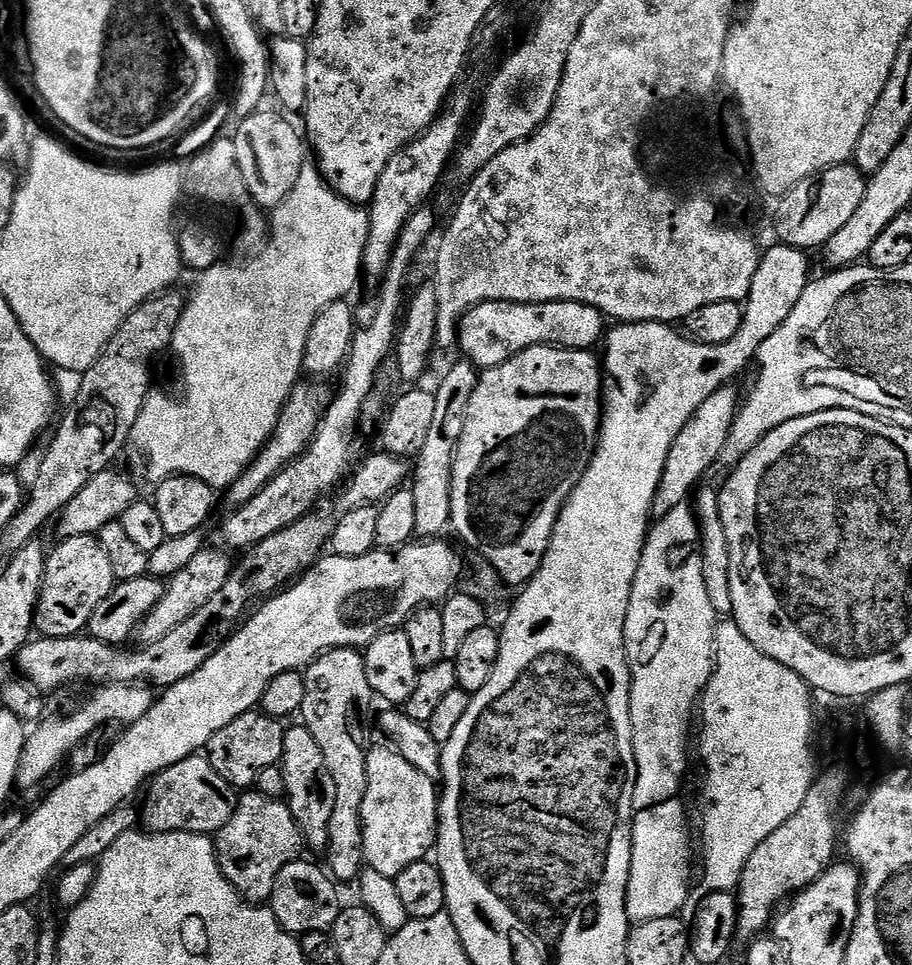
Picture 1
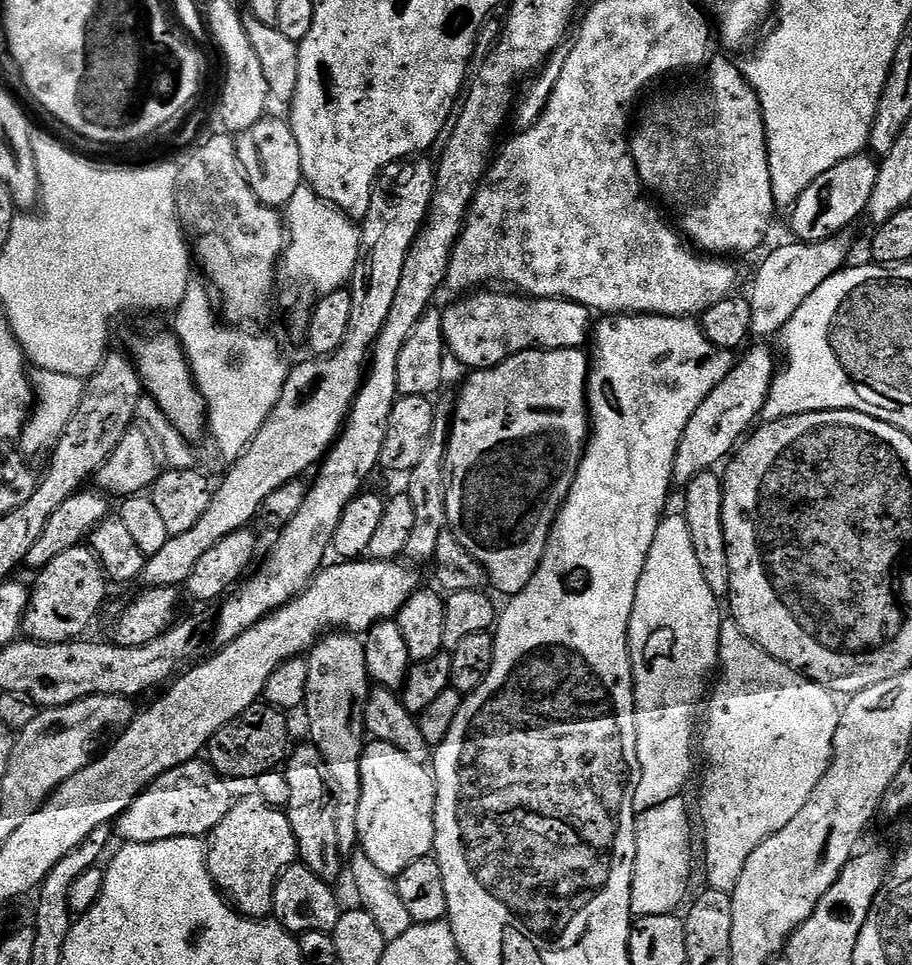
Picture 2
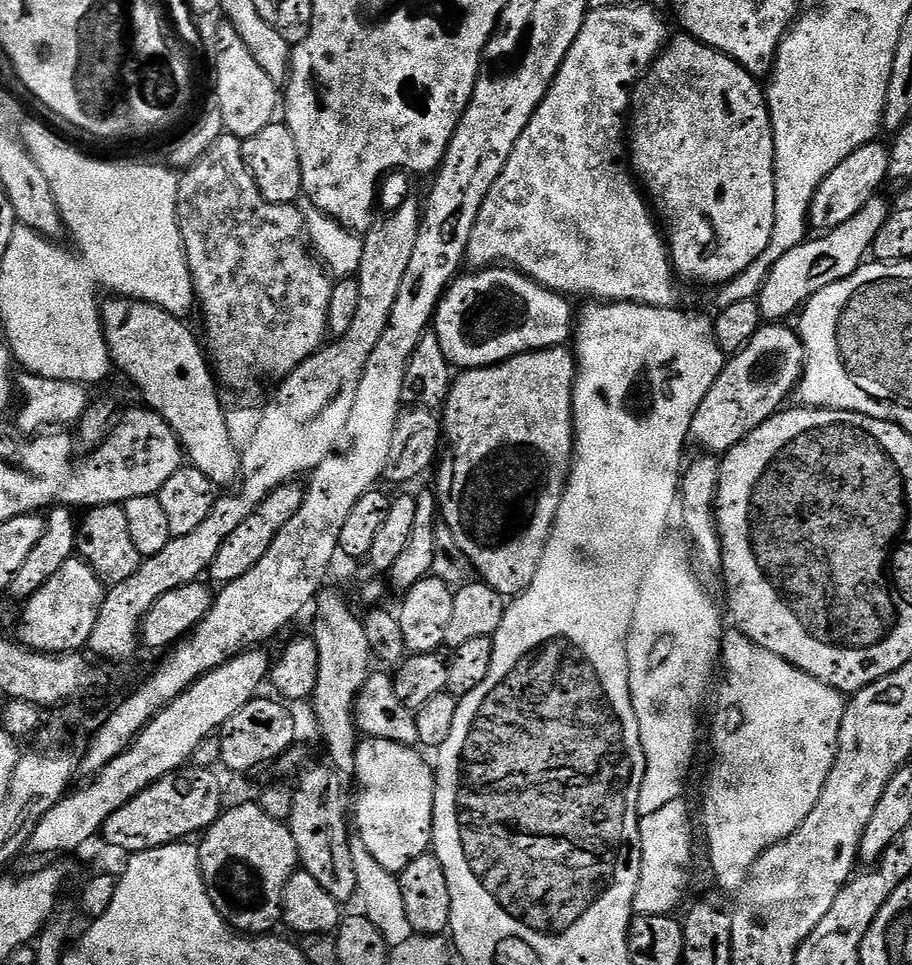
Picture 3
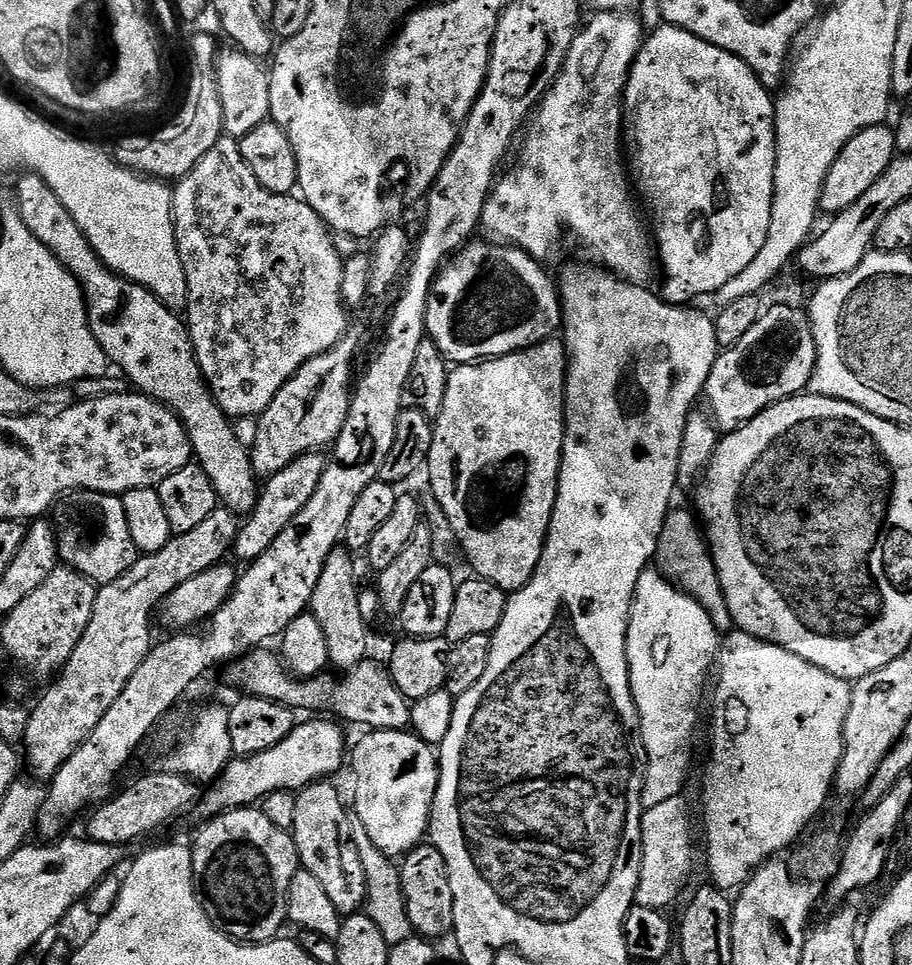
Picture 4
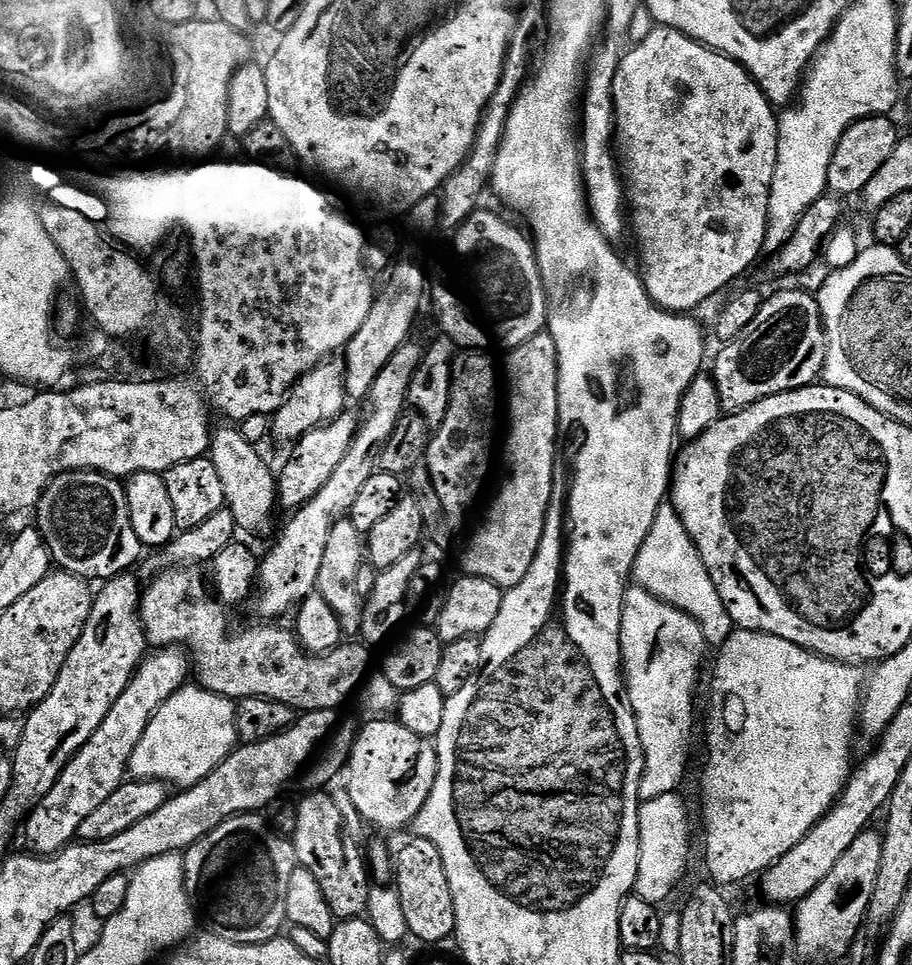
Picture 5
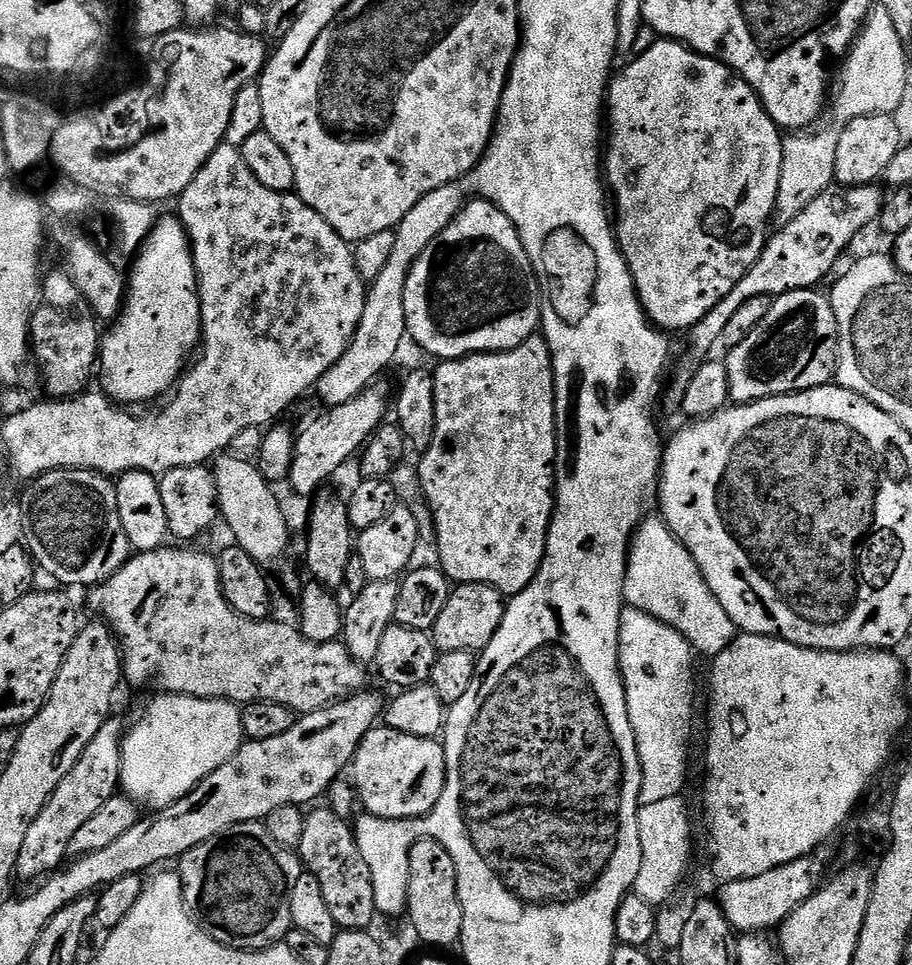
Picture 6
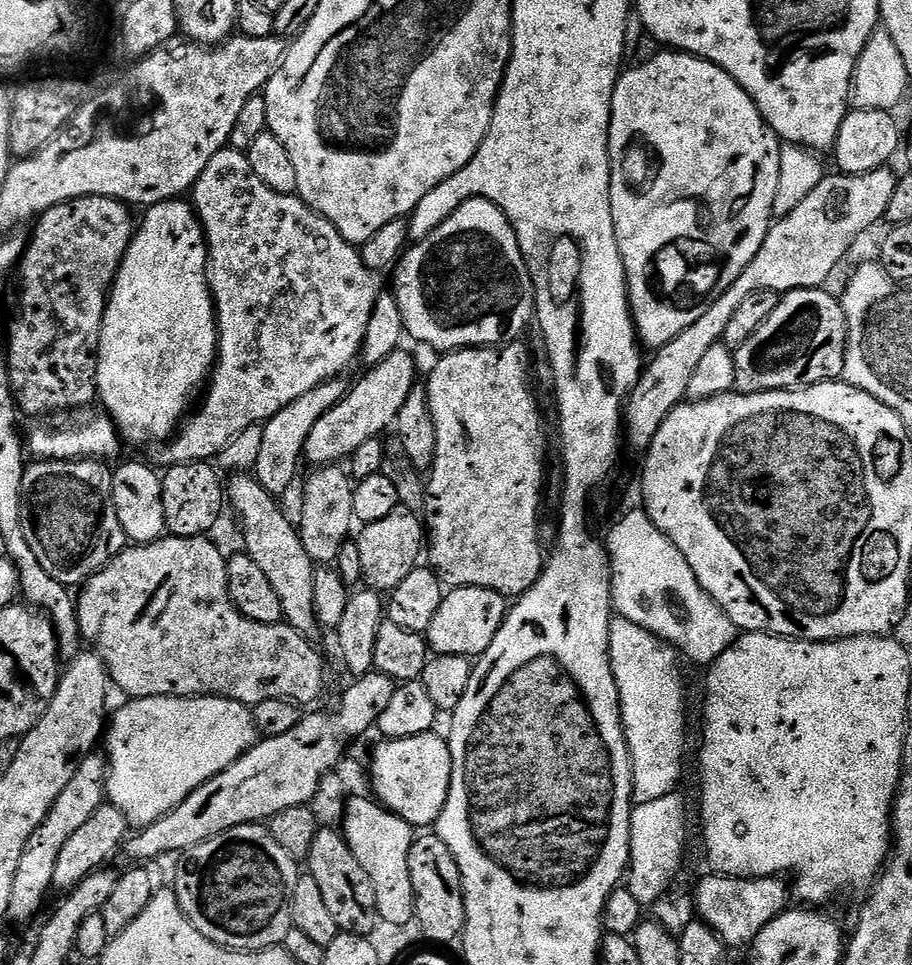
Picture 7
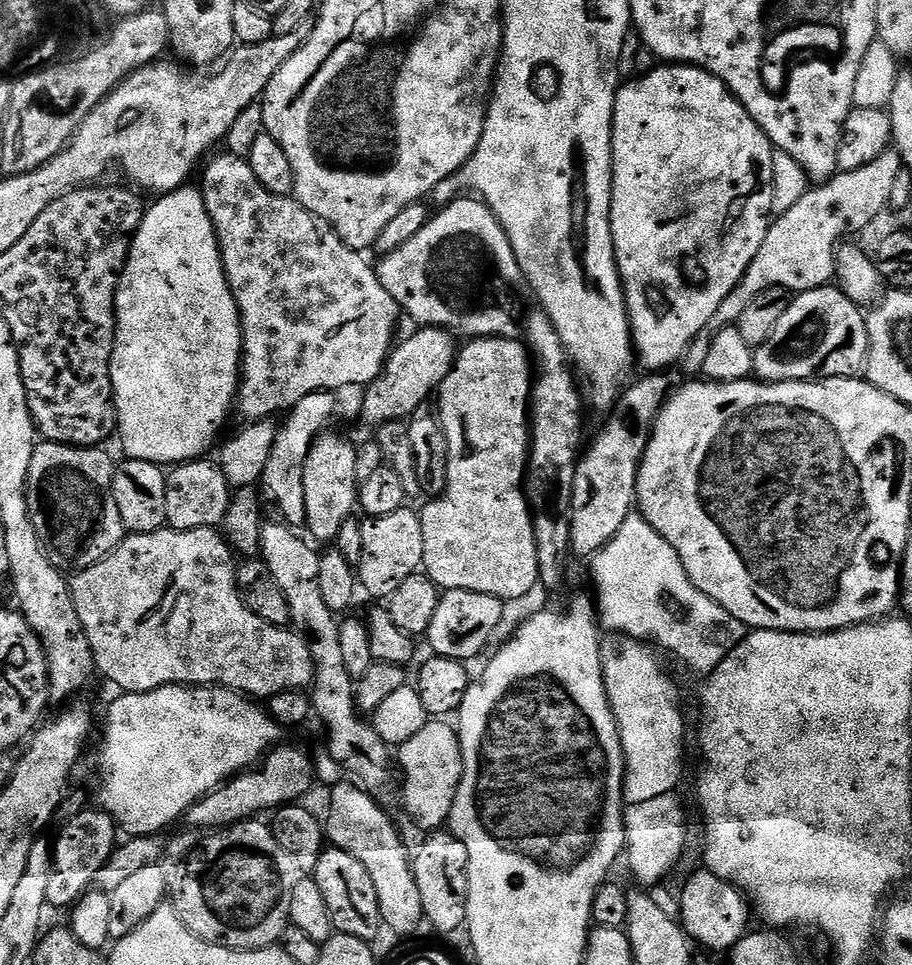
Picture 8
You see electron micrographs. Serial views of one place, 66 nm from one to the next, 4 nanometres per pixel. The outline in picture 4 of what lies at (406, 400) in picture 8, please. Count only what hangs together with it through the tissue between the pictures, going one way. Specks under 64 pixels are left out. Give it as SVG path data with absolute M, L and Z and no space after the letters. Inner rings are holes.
M307 452L305 456L290 462L290 466L278 470L278 474L267 477L263 481L256 497L256 505L252 507L251 512L247 513L245 520L248 521L245 524L243 521L239 525L234 556L236 552L238 559L251 562L266 554L266 550L270 550L274 538L278 538L278 534L282 534L282 530L286 530L286 526L294 522L294 514L298 514L298 510L302 510L302 506L306 506L306 502L314 498L314 490L318 490L318 482L322 482L325 463L323 455Z

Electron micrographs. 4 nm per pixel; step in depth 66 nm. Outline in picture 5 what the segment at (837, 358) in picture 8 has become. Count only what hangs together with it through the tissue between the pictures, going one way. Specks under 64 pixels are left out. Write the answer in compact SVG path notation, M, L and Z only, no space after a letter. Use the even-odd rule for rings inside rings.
M808 292L769 295L762 310L758 310L758 318L746 326L746 330L733 344L723 345L716 356L714 379L718 386L721 409L728 414L741 412L754 402L762 402L762 398L810 387L821 379L827 349L828 335L824 333L824 319L820 317L820 301L813 293L812 296Z

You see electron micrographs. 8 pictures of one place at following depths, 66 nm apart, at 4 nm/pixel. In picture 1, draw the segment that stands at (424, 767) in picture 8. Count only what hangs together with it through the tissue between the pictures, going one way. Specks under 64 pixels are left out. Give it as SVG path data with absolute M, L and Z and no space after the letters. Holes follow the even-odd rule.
M391 746L373 747L366 762L366 798L362 798L364 863L394 878L433 851L438 831L438 788L422 770L414 770Z

